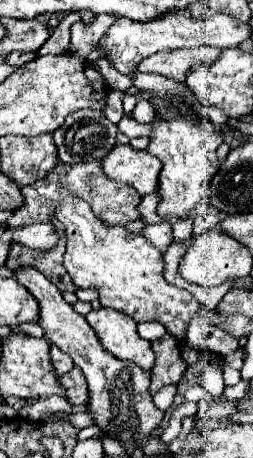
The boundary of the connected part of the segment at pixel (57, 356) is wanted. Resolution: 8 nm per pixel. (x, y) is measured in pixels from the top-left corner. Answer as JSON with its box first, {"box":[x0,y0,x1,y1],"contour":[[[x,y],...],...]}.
{"box":[50,344,74,376],"contour":[[[52,344],[52,346],[50,346],[50,354],[52,354],[52,364],[54,364],[54,370],[56,370],[58,376],[62,376],[64,372],[72,370],[74,362],[72,362],[72,358],[70,358],[66,352],[62,352],[60,348],[56,348],[56,346]]]}

